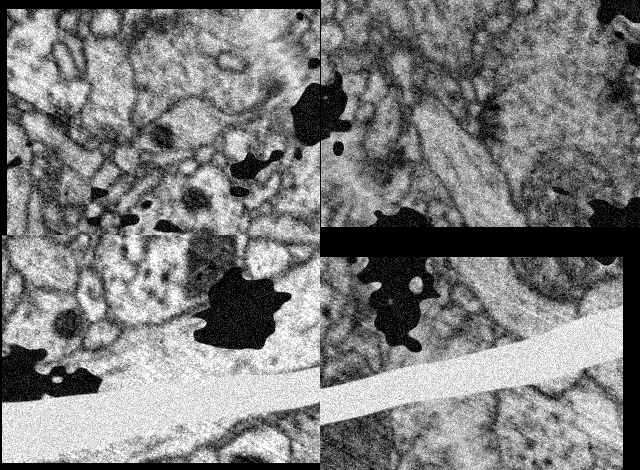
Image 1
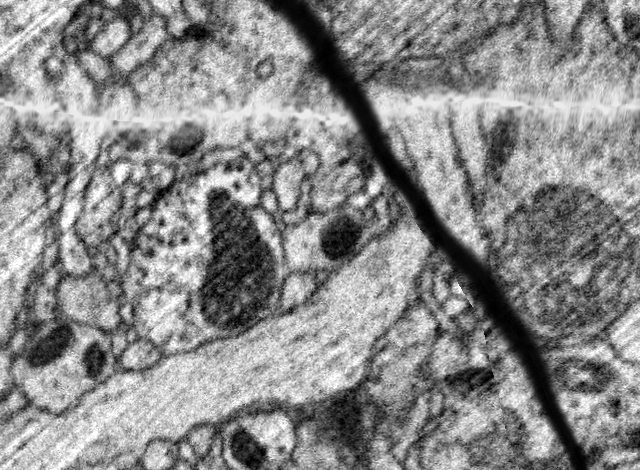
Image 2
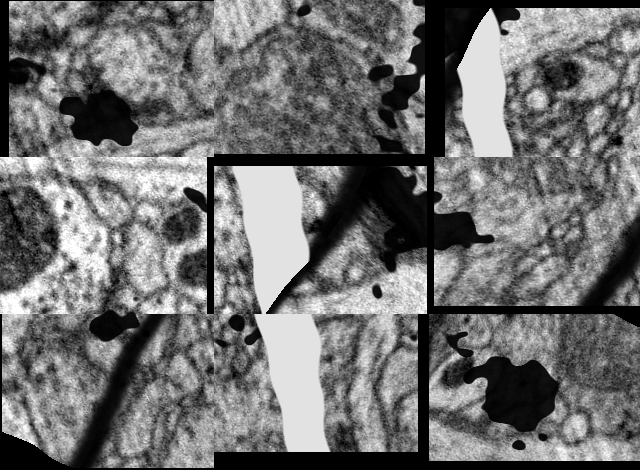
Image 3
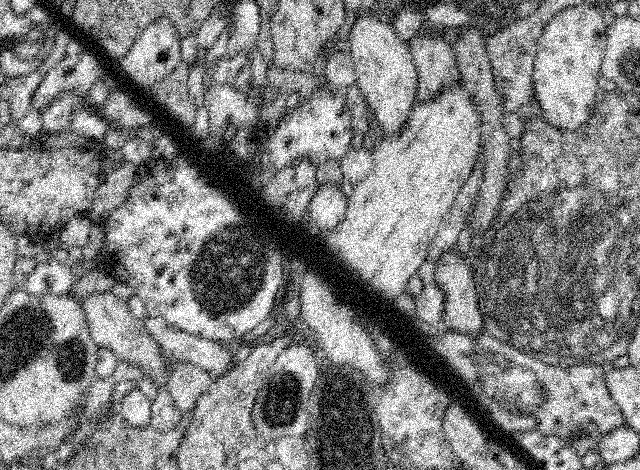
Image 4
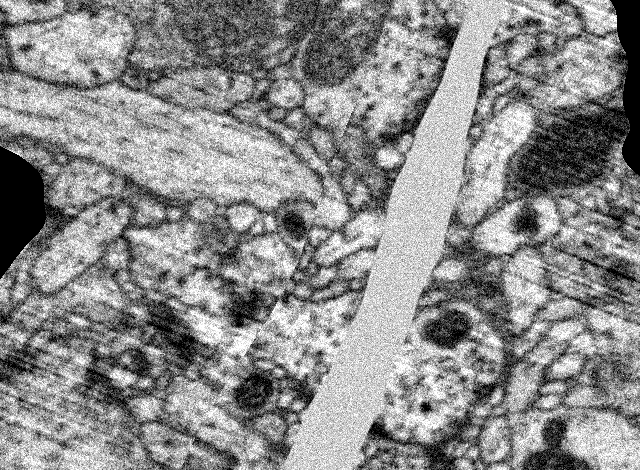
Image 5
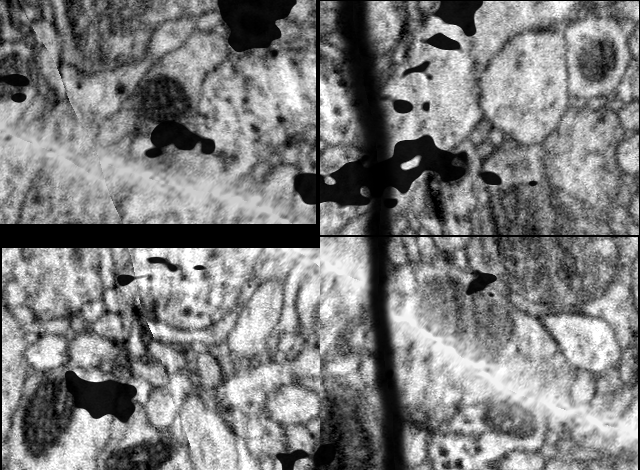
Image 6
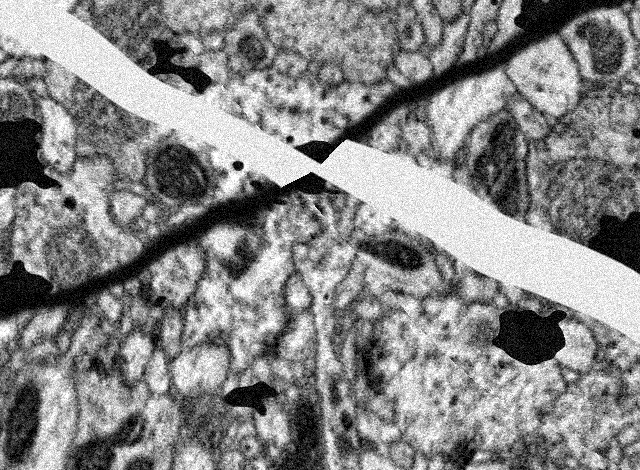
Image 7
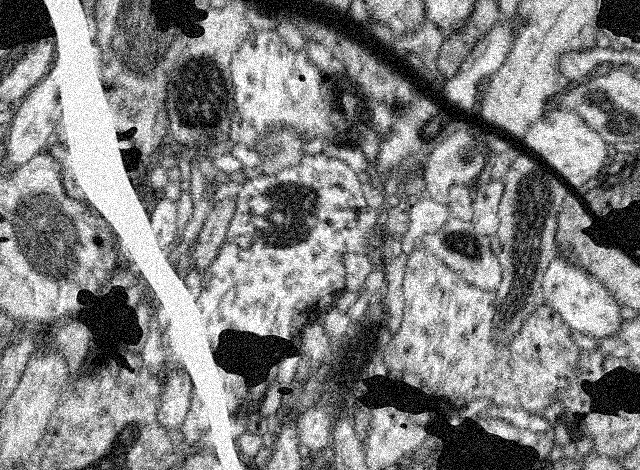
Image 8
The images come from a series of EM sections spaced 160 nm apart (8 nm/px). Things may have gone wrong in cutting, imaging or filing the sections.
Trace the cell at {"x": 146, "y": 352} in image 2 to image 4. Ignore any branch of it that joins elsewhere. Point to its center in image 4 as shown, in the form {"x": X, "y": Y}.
{"x": 173, "y": 345}

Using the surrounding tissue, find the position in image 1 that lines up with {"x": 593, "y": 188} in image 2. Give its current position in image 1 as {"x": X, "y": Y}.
{"x": 592, "y": 136}

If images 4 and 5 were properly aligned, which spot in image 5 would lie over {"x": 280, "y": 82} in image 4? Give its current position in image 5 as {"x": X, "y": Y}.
{"x": 139, "y": 318}

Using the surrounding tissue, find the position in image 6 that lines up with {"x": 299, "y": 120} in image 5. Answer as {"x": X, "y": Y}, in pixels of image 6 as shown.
{"x": 394, "y": 263}

